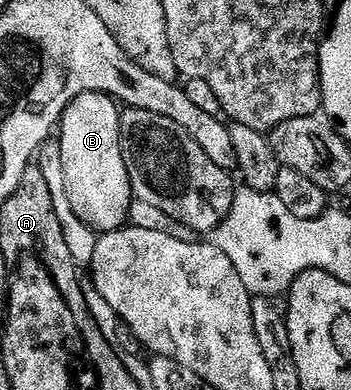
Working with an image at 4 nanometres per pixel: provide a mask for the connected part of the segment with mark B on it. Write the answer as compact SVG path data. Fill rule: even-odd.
M90 91L68 105L57 128L67 200L79 220L96 233L120 231L131 218L133 196L129 169L121 153L120 114L120 104L111 96Z

